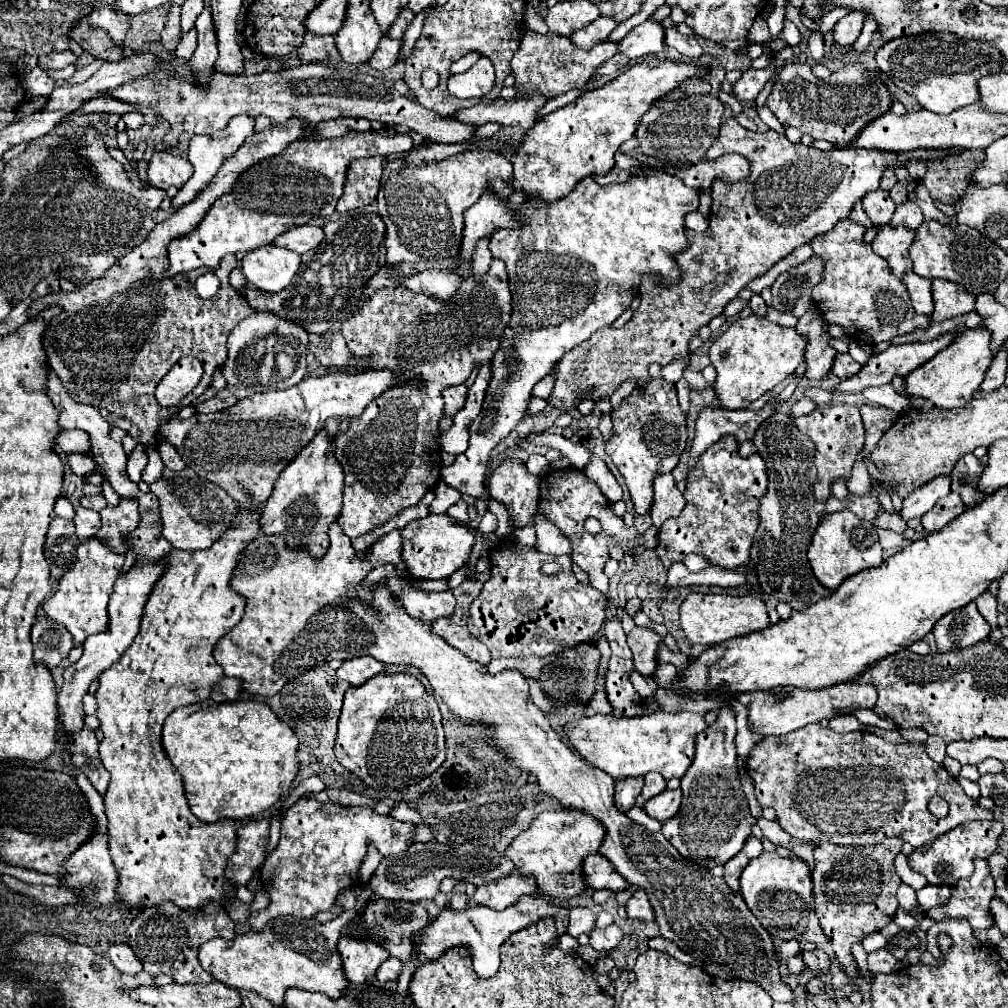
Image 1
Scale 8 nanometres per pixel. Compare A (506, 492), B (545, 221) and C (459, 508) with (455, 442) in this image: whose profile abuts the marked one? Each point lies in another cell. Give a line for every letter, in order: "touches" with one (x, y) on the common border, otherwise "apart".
A: apart
B: touches (479, 412)
C: apart

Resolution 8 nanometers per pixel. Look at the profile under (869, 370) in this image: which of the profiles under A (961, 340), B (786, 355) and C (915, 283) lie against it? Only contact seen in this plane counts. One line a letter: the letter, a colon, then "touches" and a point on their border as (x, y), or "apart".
A: touches (931, 357)
B: apart
C: apart

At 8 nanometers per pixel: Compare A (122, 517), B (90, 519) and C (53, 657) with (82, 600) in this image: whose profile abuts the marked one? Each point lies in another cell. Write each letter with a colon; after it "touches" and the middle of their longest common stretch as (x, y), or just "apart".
A: touches (108, 546)
B: touches (87, 538)
C: touches (64, 627)

